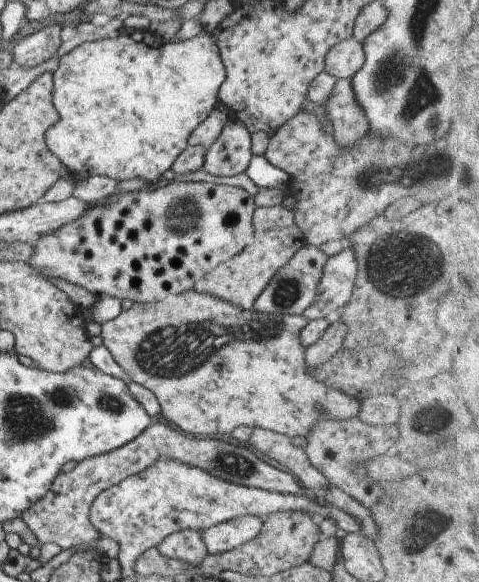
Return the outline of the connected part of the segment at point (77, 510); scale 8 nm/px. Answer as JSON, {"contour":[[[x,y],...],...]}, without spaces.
{"contour":[[[155,421],[148,424],[143,432],[119,448],[92,456],[90,459],[81,459],[58,472],[49,485],[49,490],[42,497],[33,501],[19,517],[33,532],[42,547],[56,545],[64,550],[80,543],[96,540],[98,533],[93,528],[93,524],[89,522],[89,505],[92,500],[107,487],[116,485],[128,476],[140,473],[160,456],[201,467],[208,473],[236,485],[260,488],[289,496],[303,495],[303,487],[295,481],[292,475],[258,459],[245,446],[230,445],[213,438],[186,437],[182,435],[181,431],[170,429],[167,424]]]}

